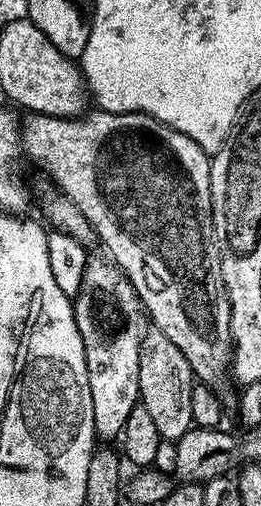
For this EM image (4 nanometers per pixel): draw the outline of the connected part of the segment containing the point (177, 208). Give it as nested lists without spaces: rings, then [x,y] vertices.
[[[99,108],[93,109],[93,111],[93,114],[88,112],[79,118],[59,118],[58,116],[29,113],[23,119],[20,127],[23,153],[27,157],[29,154],[38,165],[45,166],[49,176],[53,178],[49,179],[55,183],[60,193],[65,194],[70,200],[74,200],[79,211],[86,216],[99,244],[101,242],[108,249],[107,257],[120,267],[120,271],[128,277],[130,285],[136,289],[136,294],[140,297],[140,303],[144,305],[151,325],[164,332],[167,339],[186,356],[192,372],[201,383],[207,383],[212,388],[219,388],[218,386],[226,380],[229,381],[230,378],[232,325],[230,324],[230,300],[226,292],[226,284],[222,280],[220,251],[212,233],[212,193],[210,192],[212,164],[210,156],[205,150],[198,148],[198,144],[194,140],[190,140],[190,136],[178,132],[172,126],[167,126],[165,122],[159,122],[150,114],[115,114]]]

